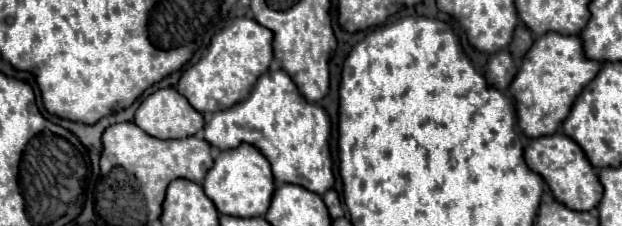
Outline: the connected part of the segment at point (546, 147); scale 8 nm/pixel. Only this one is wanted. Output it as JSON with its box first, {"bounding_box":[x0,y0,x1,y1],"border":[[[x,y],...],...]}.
{"bounding_box":[524,134,604,210],"border":[[[552,134],[552,136],[534,138],[526,146],[524,158],[526,158],[528,168],[538,172],[544,178],[544,182],[550,186],[556,200],[560,200],[568,208],[572,208],[572,210],[594,210],[600,204],[604,188],[598,180],[596,168],[590,164],[584,150],[570,136]]]}

